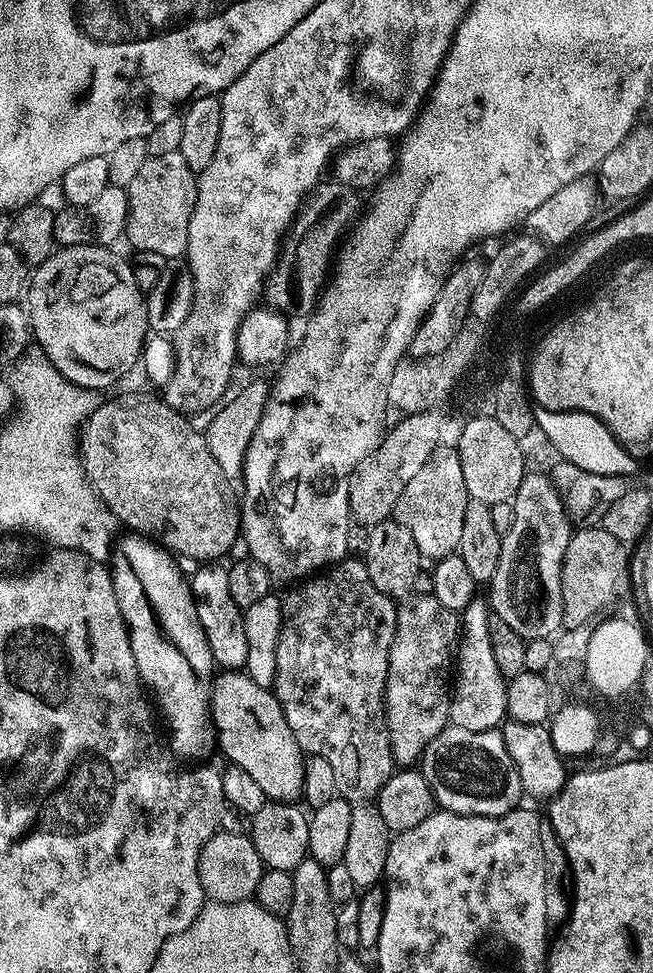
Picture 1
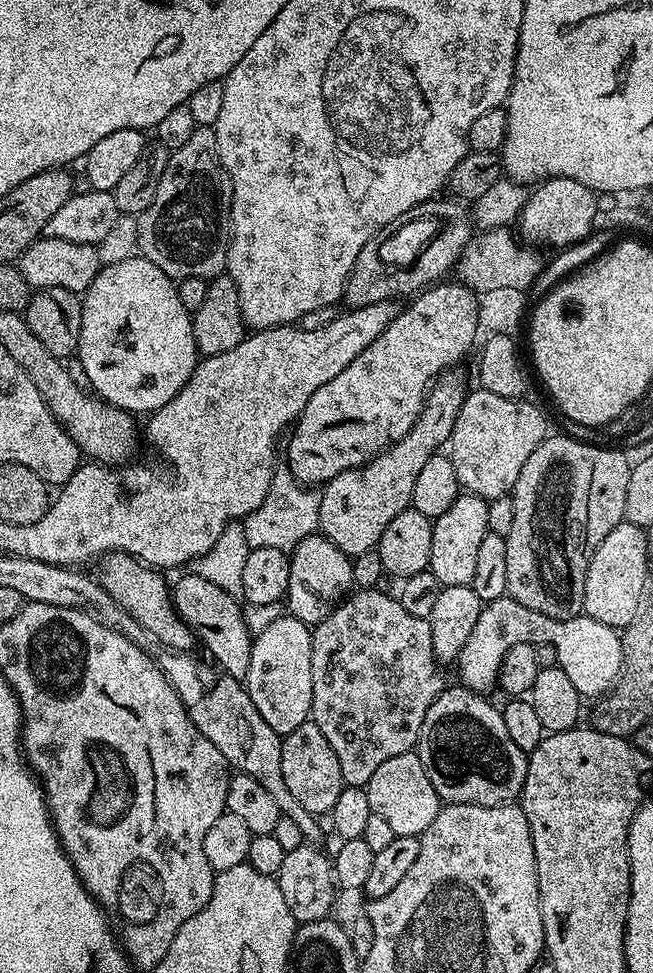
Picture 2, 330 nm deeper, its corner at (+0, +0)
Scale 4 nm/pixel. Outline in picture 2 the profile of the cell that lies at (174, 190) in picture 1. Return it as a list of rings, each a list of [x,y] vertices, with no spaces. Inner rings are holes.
[[[197,126],[194,134],[190,134],[190,139],[169,155],[166,170],[162,170],[162,178],[154,194],[154,202],[146,206],[135,224],[139,255],[154,262],[154,266],[171,276],[173,281],[186,278],[215,280],[227,269],[228,241],[232,238],[232,183],[218,158],[215,127]]]

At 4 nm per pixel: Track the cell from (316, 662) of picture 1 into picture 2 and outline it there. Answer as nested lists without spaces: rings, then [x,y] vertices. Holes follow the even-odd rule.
[[[376,588],[356,590],[347,598],[333,607],[331,614],[321,624],[312,628],[312,645],[310,646],[310,682],[312,683],[312,714],[311,720],[322,730],[326,742],[330,742],[330,750],[334,750],[338,758],[338,770],[342,770],[345,785],[350,788],[364,788],[374,778],[374,770],[382,766],[390,758],[398,758],[398,754],[413,751],[420,743],[422,722],[426,722],[426,710],[440,697],[446,687],[446,681],[440,671],[441,665],[434,654],[434,642],[430,638],[430,626],[427,620],[414,618],[414,614],[406,614],[402,610],[399,599],[395,595],[387,596]]]

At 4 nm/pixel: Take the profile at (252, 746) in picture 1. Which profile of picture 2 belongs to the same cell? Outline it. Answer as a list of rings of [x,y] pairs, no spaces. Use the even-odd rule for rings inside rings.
[[[125,552],[111,553],[99,561],[100,573],[98,579],[106,594],[134,618],[147,630],[157,641],[164,643],[165,649],[173,652],[192,652],[194,637],[192,632],[182,618],[177,614],[176,608],[172,605],[172,594],[170,584],[163,580],[161,573],[155,568],[149,568],[133,556],[127,556]]]

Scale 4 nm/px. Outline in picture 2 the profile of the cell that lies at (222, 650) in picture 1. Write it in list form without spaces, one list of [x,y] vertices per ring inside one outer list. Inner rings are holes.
[[[195,574],[187,575],[171,589],[172,605],[176,608],[177,614],[190,629],[193,637],[199,643],[200,640],[204,643],[205,650],[209,652],[207,655],[223,672],[241,682],[247,681],[254,636],[248,631],[241,601],[235,596],[226,594],[222,586],[214,586],[214,582],[206,582],[206,578]]]

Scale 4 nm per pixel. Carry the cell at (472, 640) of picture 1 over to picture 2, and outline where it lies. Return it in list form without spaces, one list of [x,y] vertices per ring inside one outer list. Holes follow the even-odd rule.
[[[507,594],[487,601],[481,607],[478,622],[470,638],[466,638],[466,646],[462,646],[460,651],[459,683],[472,692],[491,693],[491,688],[497,687],[500,663],[502,658],[506,658],[506,650],[510,650],[510,646],[525,642],[557,642],[556,640],[564,640],[565,646],[568,647],[566,671],[581,698],[608,696],[610,690],[616,687],[620,673],[624,670],[624,642],[621,633],[583,614],[569,620],[546,618],[546,614],[538,614],[522,606],[522,602]]]

